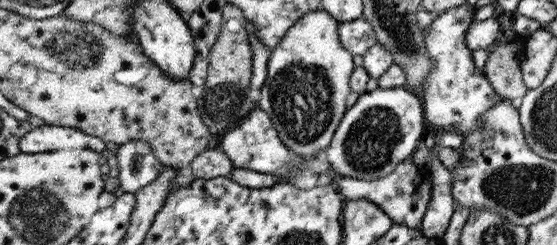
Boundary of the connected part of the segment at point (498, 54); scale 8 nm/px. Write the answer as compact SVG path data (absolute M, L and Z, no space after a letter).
M507 42L490 50L484 66L484 74L494 91L501 94L507 102L522 100L527 94L527 87L521 77L520 58L518 52L522 48L518 43Z

